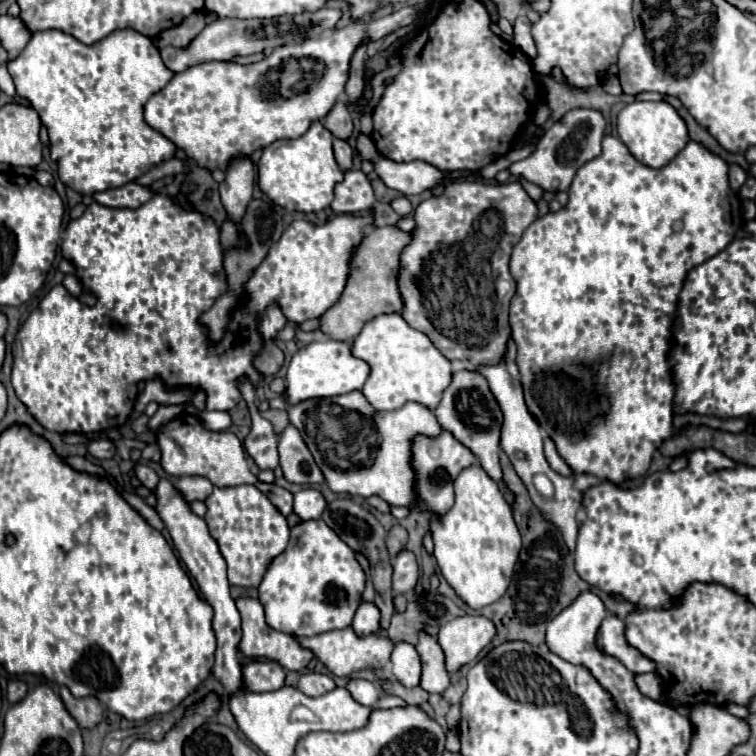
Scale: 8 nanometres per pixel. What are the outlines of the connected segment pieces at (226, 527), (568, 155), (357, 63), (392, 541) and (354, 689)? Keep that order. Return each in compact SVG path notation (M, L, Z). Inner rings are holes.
M235 485L235 487L213 487L213 493L205 499L207 515L205 521L209 525L211 537L217 541L225 561L229 583L237 587L257 587L265 575L269 561L279 555L289 543L289 525L285 515L253 485Z
M571 109L563 115L561 121L553 123L545 135L539 139L535 151L523 159L517 161L509 167L509 171L519 177L519 179L527 179L535 185L539 185L545 191L557 193L557 191L567 191L575 171L601 155L601 141L605 135L605 117L601 111L597 109Z
M361 43L357 49L355 49L355 55L351 57L351 75L347 79L347 87L345 87L345 93L349 97L349 105L357 105L361 93L363 93L363 87L365 87L365 75L363 75L363 63L367 59L367 53L365 53L365 43Z
M395 525L389 535L387 535L387 549L389 549L389 555L395 557L399 551L403 551L407 545L407 531L401 527L401 525Z
M349 679L345 689L361 705L373 705L381 697L381 689L375 687L371 681L363 681L363 679Z

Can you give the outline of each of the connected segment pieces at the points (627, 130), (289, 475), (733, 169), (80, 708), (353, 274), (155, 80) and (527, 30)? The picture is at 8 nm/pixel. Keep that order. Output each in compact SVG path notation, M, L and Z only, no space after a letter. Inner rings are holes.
M633 101L625 105L617 117L617 133L631 155L653 169L667 165L689 141L685 121L665 101Z
M287 425L279 435L279 459L287 481L297 485L317 485L323 483L323 473L313 461L303 437L293 425Z
M729 165L729 187L733 191L739 191L745 179L747 179L747 171L743 171L739 165Z
M61 687L61 699L67 711L83 729L93 729L103 719L103 707L95 697L73 697L67 687Z
M377 227L371 229L361 243L351 253L351 271L347 277L347 287L343 289L339 301L319 317L319 331L329 339L339 339L351 343L361 327L383 313L401 311L401 295L397 289L399 273L399 251L411 241L409 233L399 231L397 227Z
M117 29L93 45L85 45L61 31L35 31L25 49L7 63L7 69L17 95L31 103L49 131L51 159L57 163L59 179L77 193L91 197L107 189L123 187L153 165L173 157L175 145L143 121L145 101L157 93L159 87L165 87L173 73L163 65L153 41L135 29Z
M519 15L517 21L513 23L513 27L515 27L515 45L517 45L525 55L529 55L529 59L535 59L537 49L535 49L533 37L531 37L531 21L529 21L525 15Z

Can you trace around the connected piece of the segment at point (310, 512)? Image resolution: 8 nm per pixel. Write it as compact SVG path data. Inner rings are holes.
M301 489L293 495L293 511L303 519L319 519L325 509L325 499L317 489Z

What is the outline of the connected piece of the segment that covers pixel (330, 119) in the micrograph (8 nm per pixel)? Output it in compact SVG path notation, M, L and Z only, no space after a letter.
M337 101L335 107L329 111L329 115L325 117L325 123L323 123L337 139L349 139L351 133L353 133L353 121L351 121L351 113L349 113L349 107L347 103L343 101Z

